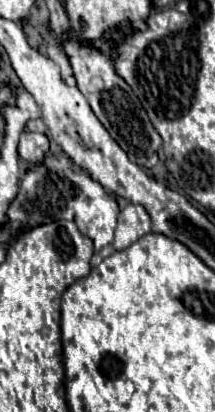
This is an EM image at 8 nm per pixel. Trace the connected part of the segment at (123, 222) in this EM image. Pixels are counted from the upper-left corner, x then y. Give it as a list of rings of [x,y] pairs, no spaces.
[[[128,203],[120,213],[118,213],[118,227],[114,235],[114,249],[126,249],[134,241],[138,241],[142,235],[150,231],[150,215],[142,205]]]

